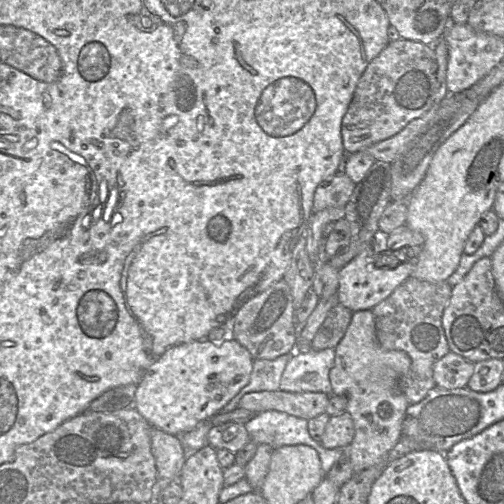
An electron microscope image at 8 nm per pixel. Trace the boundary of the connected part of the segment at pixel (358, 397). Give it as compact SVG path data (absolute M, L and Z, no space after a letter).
M360 310L352 313L350 325L334 350L335 360L329 373L329 379L332 395L343 396L347 399L346 412L353 419L355 434L351 444L346 447L346 454L354 473L356 473L382 461L403 435L403 421L410 403L400 389L400 379L408 372L411 359L404 351L387 350L380 346L372 310Z

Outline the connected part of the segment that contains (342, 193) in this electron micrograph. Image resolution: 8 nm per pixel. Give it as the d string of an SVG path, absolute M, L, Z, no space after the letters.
M337 172L317 186L313 198L313 212L327 208L345 207L355 186L356 183L346 173Z

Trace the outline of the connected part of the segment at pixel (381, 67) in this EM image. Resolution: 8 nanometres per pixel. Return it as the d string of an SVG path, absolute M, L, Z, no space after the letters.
M390 41L362 74L353 99L342 119L342 140L347 155L386 140L409 122L421 117L435 103L438 63L433 45L420 41Z

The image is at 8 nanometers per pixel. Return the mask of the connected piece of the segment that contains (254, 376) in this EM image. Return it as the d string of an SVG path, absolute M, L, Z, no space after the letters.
M281 355L273 360L254 359L250 381L220 412L230 412L238 408L239 402L246 394L279 390L282 374L291 355Z

